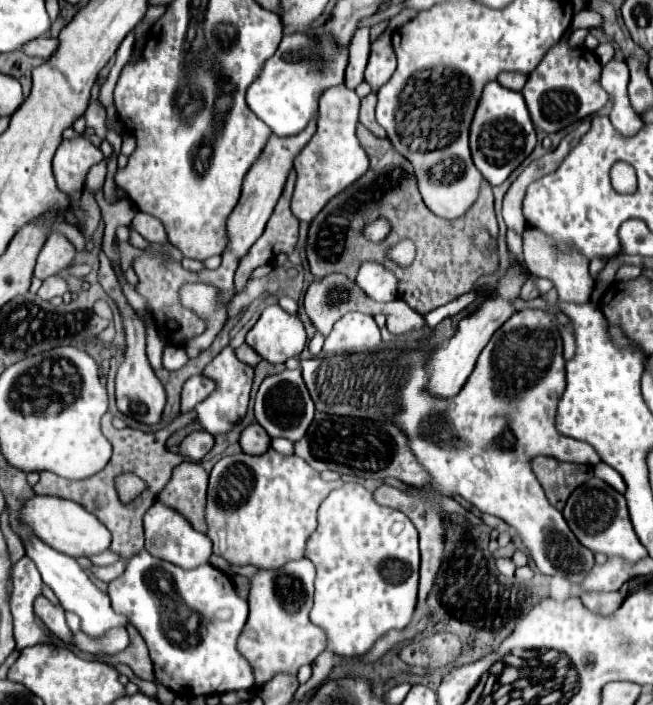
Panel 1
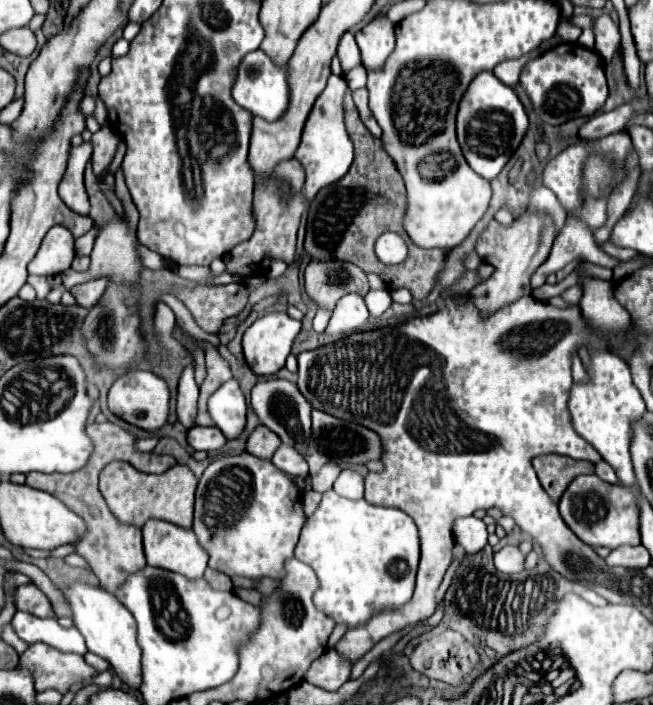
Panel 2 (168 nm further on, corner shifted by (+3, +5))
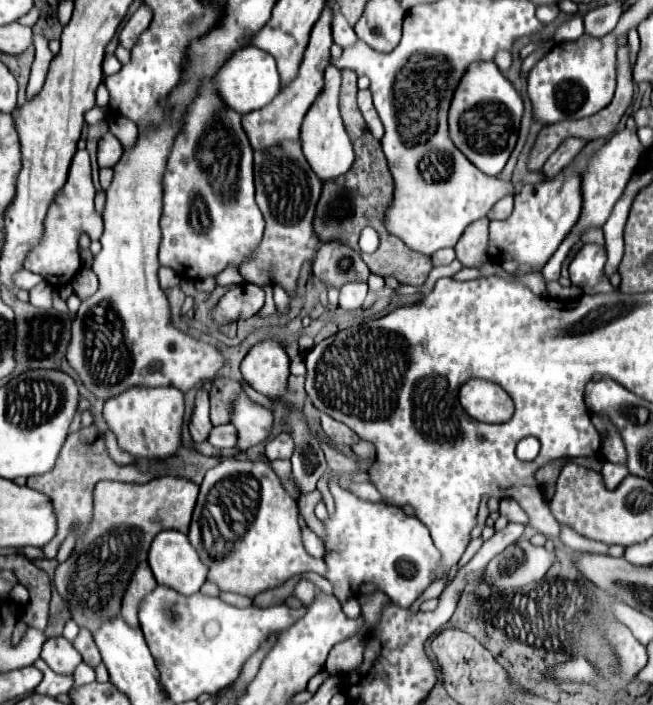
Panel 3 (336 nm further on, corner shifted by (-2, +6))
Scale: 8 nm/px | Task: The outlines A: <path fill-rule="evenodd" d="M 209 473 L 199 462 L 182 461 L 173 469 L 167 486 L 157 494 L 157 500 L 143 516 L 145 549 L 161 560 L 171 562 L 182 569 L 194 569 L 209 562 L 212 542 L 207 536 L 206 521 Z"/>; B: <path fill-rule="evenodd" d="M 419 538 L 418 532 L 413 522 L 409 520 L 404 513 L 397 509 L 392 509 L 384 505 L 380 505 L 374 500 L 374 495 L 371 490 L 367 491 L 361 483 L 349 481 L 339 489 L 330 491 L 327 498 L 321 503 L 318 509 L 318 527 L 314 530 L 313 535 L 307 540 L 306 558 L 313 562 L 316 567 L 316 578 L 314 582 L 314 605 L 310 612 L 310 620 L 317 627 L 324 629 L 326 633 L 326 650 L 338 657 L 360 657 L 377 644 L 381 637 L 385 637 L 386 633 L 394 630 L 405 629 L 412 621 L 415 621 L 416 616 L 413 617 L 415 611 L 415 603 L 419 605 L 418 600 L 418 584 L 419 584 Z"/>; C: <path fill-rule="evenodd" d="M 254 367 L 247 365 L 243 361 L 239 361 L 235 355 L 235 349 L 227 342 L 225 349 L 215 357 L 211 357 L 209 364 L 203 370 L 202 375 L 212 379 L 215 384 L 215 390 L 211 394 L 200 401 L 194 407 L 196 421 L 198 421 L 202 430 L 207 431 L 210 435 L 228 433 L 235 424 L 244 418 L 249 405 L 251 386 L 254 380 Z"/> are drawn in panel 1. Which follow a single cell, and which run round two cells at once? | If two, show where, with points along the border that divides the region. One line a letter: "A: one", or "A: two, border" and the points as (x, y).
A: two, border (157, 500), (159, 499), (175, 508), (197, 530), (205, 533)
B: one
C: one

